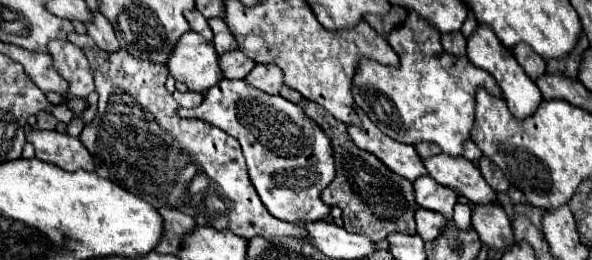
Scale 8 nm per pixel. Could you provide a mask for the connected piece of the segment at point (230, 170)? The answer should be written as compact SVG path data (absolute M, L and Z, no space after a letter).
M92 47L84 53L96 83L98 115L84 127L80 141L94 157L100 177L122 185L158 209L168 207L194 215L200 227L228 229L244 239L256 235L306 239L302 225L274 219L262 205L248 179L238 139L206 121L178 117L178 103L164 87L166 65L142 61L126 49L106 53Z

